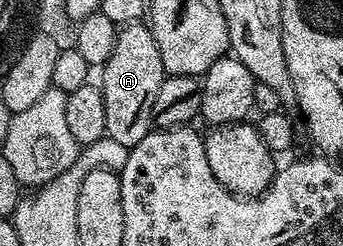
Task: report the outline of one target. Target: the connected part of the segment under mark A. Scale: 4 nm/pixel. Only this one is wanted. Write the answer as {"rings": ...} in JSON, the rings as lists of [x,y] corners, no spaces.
{"rings":[[[146,23],[124,24],[116,31],[117,42],[113,46],[113,54],[103,64],[101,69],[101,87],[105,98],[105,130],[107,136],[113,138],[113,142],[121,142],[130,150],[145,138],[145,134],[153,131],[153,102],[157,102],[157,90],[161,90],[161,82],[164,78],[163,63],[161,62],[161,50],[157,50],[157,42],[153,38],[150,27]]]}

